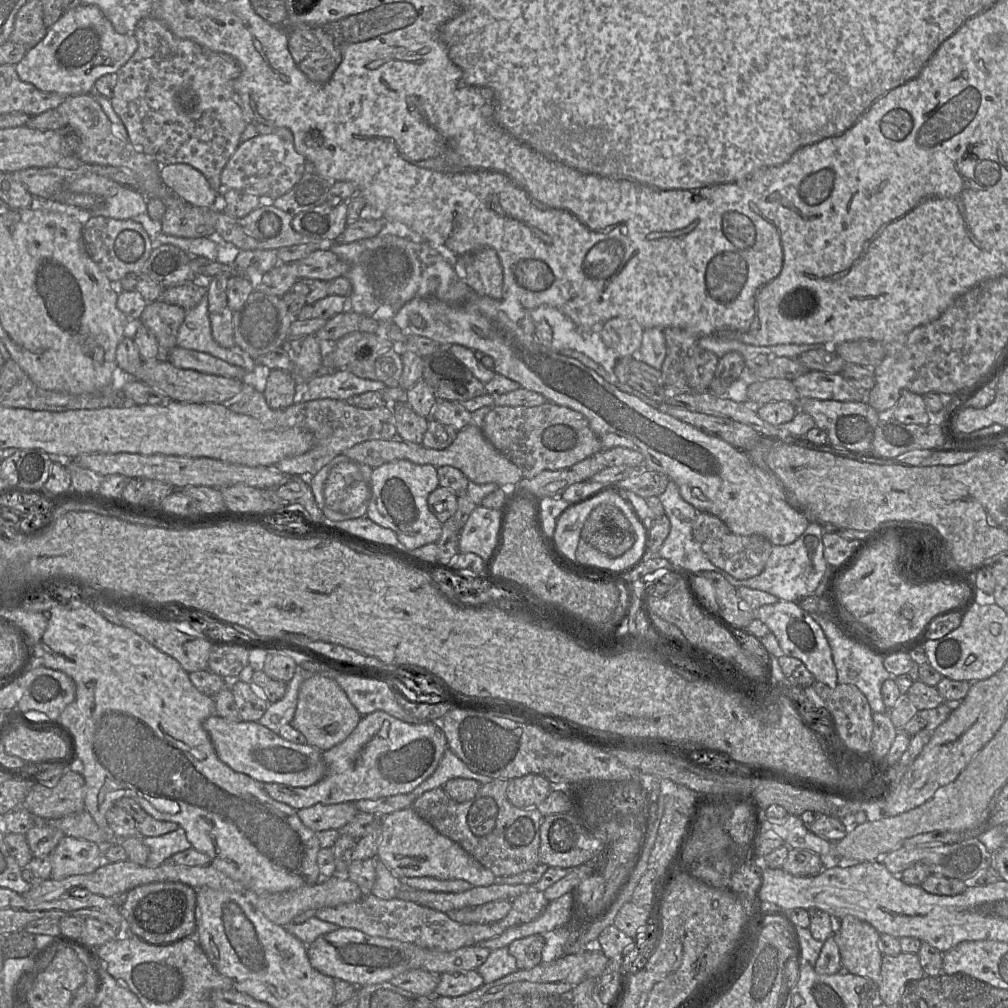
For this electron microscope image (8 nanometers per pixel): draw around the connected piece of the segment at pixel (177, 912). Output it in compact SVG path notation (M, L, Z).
M159 882L140 885L121 898L120 913L127 923L127 930L151 945L167 945L194 935L196 926L196 890L180 882Z

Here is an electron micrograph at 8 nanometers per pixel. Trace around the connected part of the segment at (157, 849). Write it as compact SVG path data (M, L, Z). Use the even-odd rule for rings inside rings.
M182 827L175 831L155 837L143 837L148 848L148 859L145 867L156 868L172 855L192 848Z

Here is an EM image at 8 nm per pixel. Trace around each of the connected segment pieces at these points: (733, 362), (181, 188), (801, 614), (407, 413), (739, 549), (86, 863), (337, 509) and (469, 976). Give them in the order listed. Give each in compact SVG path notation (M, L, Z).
M731 351L719 358L714 376L706 392L718 397L726 397L730 385L736 381L744 369L744 359L739 352Z
M177 163L161 166L164 183L181 199L194 206L216 207L218 193L213 190L202 172L189 164Z
M780 600L775 604L763 605L756 611L756 618L767 625L784 654L802 661L816 681L831 688L838 685L837 670L828 640L821 626L808 612L801 609L797 602Z
M403 400L390 404L400 440L422 444L428 427L428 419L416 414L409 404Z
M698 512L692 526L692 535L715 566L738 580L746 580L759 575L773 547L773 544L761 535L734 534L720 518L707 512Z
M64 836L49 857L53 880L93 873L104 862L102 846L70 836Z
M336 456L318 473L308 479L315 502L330 521L344 521L366 516L372 497L371 475L373 468L345 456Z
M477 969L442 973L439 975L435 995L457 997L478 989L484 983Z

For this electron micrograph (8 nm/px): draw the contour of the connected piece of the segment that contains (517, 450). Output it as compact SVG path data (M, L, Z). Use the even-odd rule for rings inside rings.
M552 402L534 407L495 406L484 418L480 429L486 439L520 469L525 479L531 479L544 470L555 471L570 467L601 452L600 442L587 419L571 408Z

